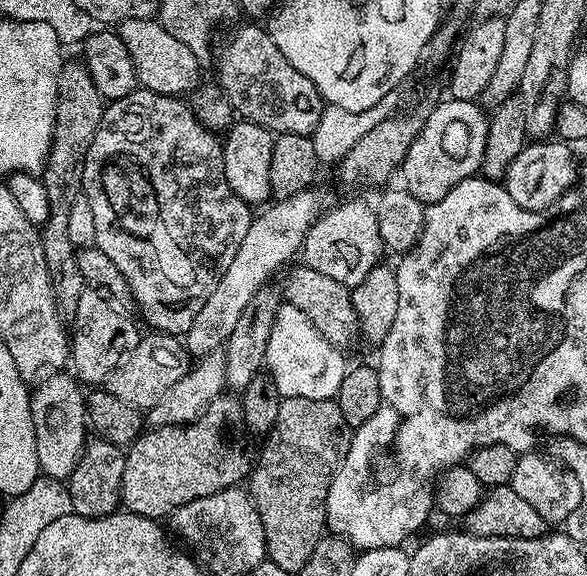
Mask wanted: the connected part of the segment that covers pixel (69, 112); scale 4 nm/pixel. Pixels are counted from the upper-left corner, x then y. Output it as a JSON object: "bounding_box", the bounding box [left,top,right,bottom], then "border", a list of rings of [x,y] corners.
{"bounding_box":[38,60,106,289],"border":[[[65,60],[60,66],[58,75],[58,99],[56,100],[56,122],[52,128],[52,146],[42,170],[42,180],[50,201],[50,215],[46,223],[38,229],[42,255],[46,255],[46,267],[50,271],[52,289],[58,289],[58,275],[62,271],[72,271],[72,275],[76,273],[78,279],[84,279],[82,271],[78,271],[77,250],[70,243],[70,234],[66,231],[66,223],[70,219],[70,207],[78,199],[78,189],[77,186],[75,189],[74,186],[60,181],[60,177],[64,176],[75,178],[78,169],[77,166],[60,165],[60,153],[82,155],[90,147],[98,131],[98,123],[102,123],[105,104],[106,98],[98,91],[98,87],[94,87],[94,79],[90,79],[90,71],[84,66],[83,60]]]}

